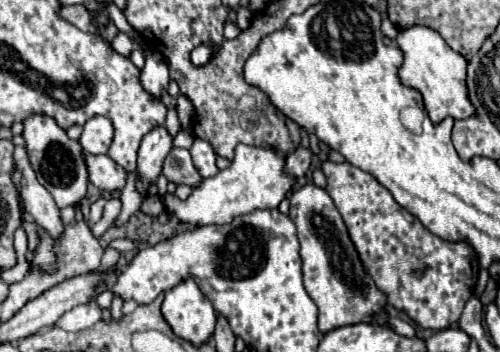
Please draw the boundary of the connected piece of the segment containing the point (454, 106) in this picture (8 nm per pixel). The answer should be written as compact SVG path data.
M416 26L398 32L396 38L400 50L404 52L404 64L400 68L400 80L406 86L412 86L422 92L424 96L424 106L426 112L432 120L432 124L440 124L444 118L452 116L454 120L464 120L476 114L474 104L468 98L468 88L466 88L466 66L468 62L454 52L438 32L432 28Z

